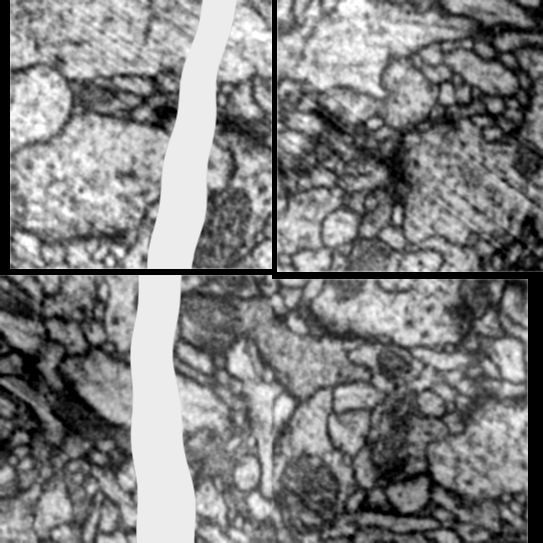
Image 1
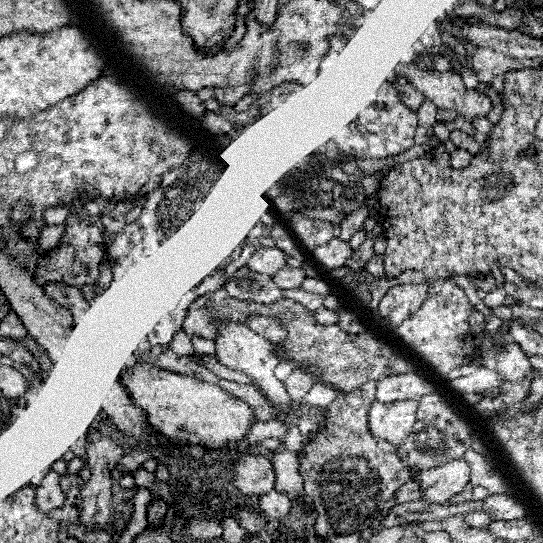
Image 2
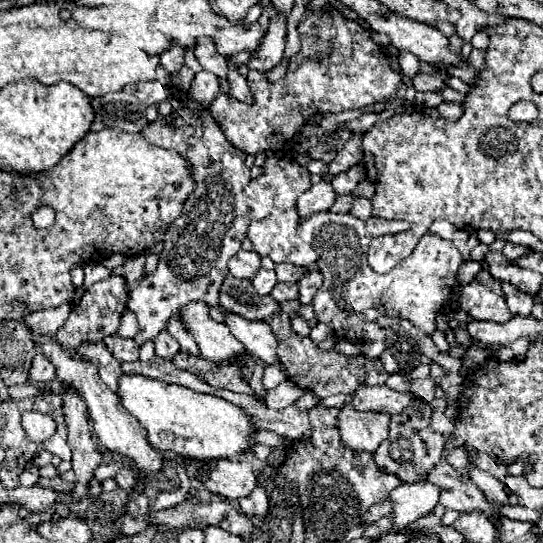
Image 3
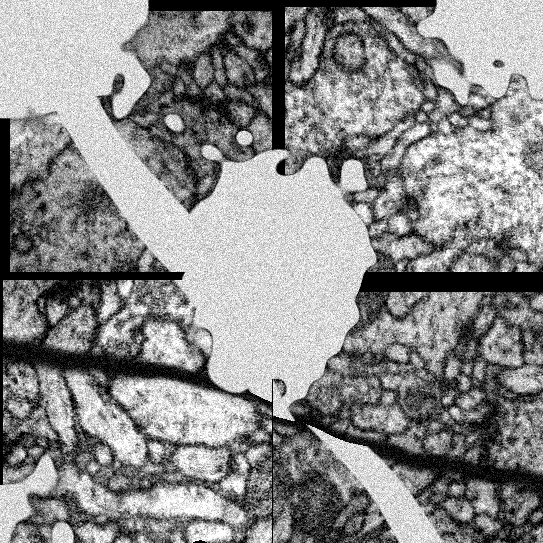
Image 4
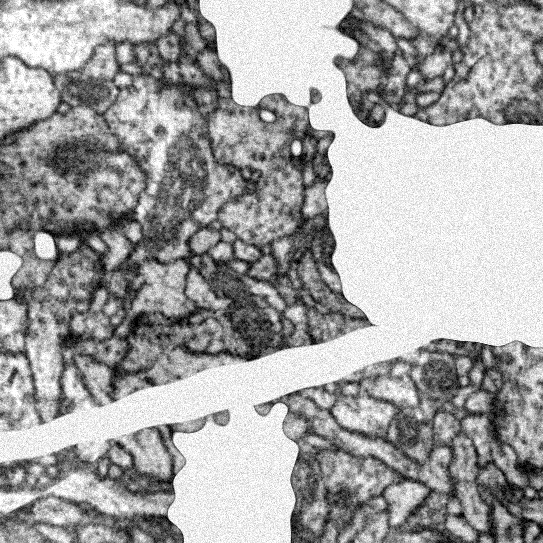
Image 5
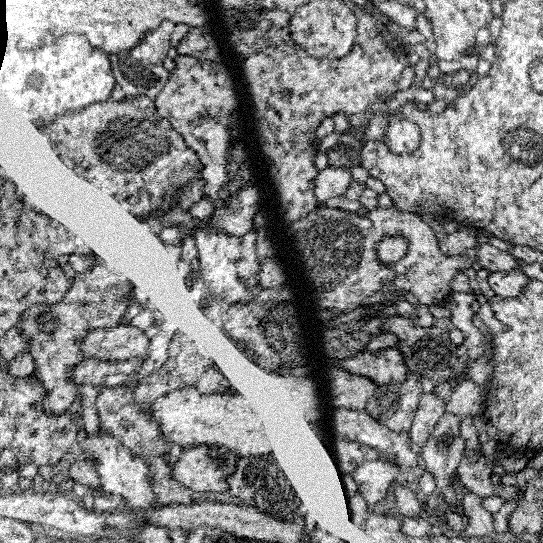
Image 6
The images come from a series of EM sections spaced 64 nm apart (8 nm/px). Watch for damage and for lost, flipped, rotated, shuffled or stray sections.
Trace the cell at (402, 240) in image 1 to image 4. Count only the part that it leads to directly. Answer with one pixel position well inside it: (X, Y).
(399, 225)

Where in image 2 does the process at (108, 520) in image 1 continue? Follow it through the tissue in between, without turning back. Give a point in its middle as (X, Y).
(157, 512)

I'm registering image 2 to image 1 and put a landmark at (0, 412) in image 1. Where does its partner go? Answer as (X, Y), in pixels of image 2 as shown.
(2, 383)

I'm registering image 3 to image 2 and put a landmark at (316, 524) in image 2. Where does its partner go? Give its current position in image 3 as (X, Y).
(297, 529)

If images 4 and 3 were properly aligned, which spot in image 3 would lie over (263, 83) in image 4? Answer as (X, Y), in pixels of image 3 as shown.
(233, 60)

